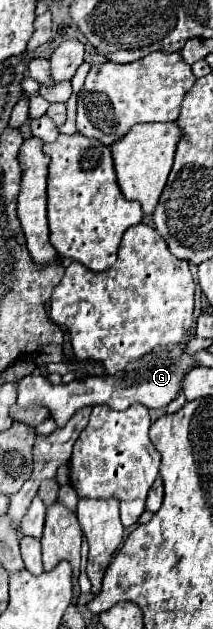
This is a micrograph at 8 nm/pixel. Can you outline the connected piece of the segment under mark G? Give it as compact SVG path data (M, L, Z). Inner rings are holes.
M189 329L183 337L181 343L167 345L167 347L155 347L151 353L137 361L129 361L129 373L127 369L121 373L115 373L113 377L87 377L81 381L71 381L67 385L51 385L45 377L41 375L29 375L19 381L19 397L17 405L19 407L30 407L35 404L47 405L51 409L51 415L57 423L57 429L65 427L65 423L73 417L75 411L87 407L87 405L109 405L115 411L123 411L133 403L141 403L149 409L163 409L167 407L183 389L183 375L191 369L197 367L195 355L187 355L187 343L195 339L195 331Z

